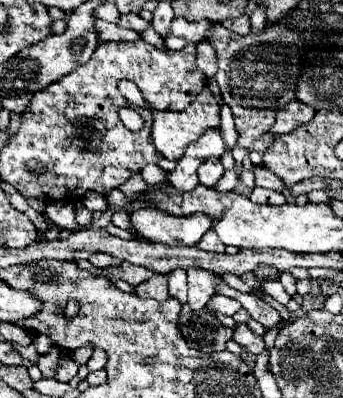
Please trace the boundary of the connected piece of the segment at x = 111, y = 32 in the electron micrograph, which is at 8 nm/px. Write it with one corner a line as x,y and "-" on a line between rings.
96,20
96,24
100,26
100,42
108,42
108,40
138,40
138,38
142,38
138,32
120,28
120,26
110,24
110,22

